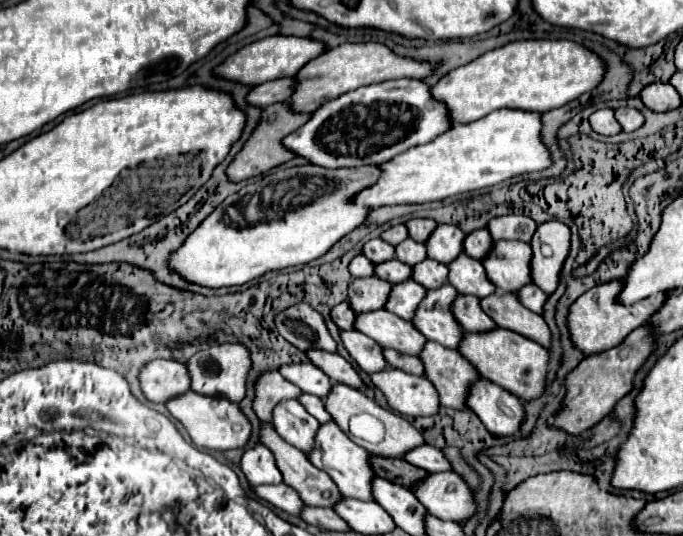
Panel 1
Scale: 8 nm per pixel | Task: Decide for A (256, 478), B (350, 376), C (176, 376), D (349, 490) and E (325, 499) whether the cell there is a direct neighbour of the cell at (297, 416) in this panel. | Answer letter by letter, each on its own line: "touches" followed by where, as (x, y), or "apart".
A: apart
B: apart
C: apart
D: touches (313, 438)
E: touches (285, 440)

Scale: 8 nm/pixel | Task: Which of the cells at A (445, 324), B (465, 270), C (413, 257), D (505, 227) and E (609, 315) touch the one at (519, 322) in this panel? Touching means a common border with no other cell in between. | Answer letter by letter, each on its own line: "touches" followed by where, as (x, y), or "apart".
A: apart
B: touches (488, 294)
C: apart
D: apart
E: apart

